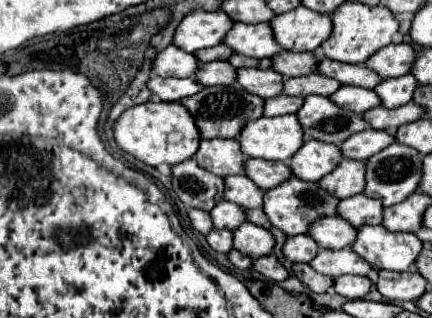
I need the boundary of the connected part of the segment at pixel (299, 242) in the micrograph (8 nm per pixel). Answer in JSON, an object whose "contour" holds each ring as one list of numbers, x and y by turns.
{"contour":[[295,235,295,237,287,237,287,243,283,247,283,253,289,261,293,263,305,263,311,261,319,251,319,245,315,243,315,239,311,239,311,235]]}

